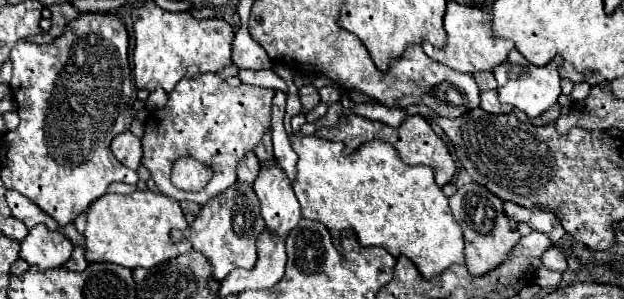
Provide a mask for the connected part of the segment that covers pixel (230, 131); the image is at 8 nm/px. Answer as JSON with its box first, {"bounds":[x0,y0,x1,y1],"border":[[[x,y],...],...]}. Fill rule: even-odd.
{"bounds":[141,74,271,204],"border":[[[199,74],[195,78],[183,78],[177,82],[175,90],[169,94],[169,102],[163,110],[157,110],[145,124],[143,142],[143,158],[141,164],[151,172],[157,188],[175,198],[175,200],[191,200],[203,204],[225,192],[235,180],[235,164],[245,156],[245,152],[253,150],[257,142],[263,138],[263,132],[271,126],[271,88],[259,86],[237,86],[231,88],[217,74]],[[181,156],[193,156],[195,160],[211,166],[213,178],[199,192],[185,192],[171,184],[171,168],[173,162]]]}

